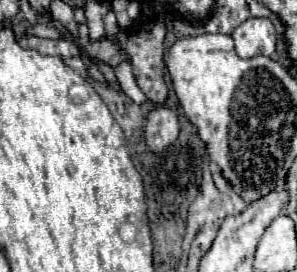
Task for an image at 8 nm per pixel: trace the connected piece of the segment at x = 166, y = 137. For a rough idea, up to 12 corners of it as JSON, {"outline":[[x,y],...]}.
{"outline":[[166,107],[148,115],[146,145],[152,153],[178,139],[178,115]]}

